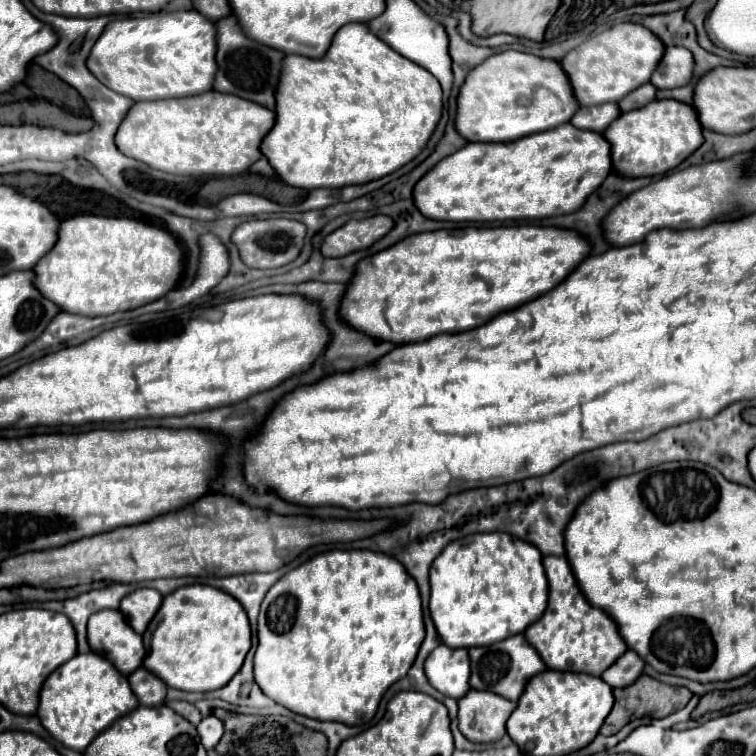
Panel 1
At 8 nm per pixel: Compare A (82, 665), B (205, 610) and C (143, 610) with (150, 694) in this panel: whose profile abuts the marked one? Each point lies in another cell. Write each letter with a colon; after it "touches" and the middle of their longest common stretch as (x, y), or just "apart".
A: touches (132, 691)
B: touches (155, 676)
C: apart

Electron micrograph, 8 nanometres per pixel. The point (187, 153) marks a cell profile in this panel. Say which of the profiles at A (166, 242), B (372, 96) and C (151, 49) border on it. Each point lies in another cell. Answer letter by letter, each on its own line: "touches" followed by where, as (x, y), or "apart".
A: apart
B: touches (266, 133)
C: touches (172, 97)

